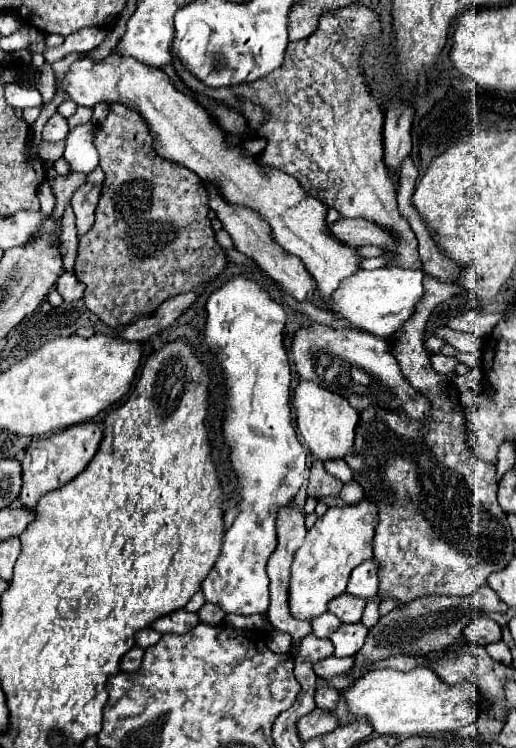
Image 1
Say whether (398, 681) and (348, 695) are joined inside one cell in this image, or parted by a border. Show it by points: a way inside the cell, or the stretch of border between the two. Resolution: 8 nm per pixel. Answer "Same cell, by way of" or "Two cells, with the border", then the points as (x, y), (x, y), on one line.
Same cell, by way of (355, 700)

